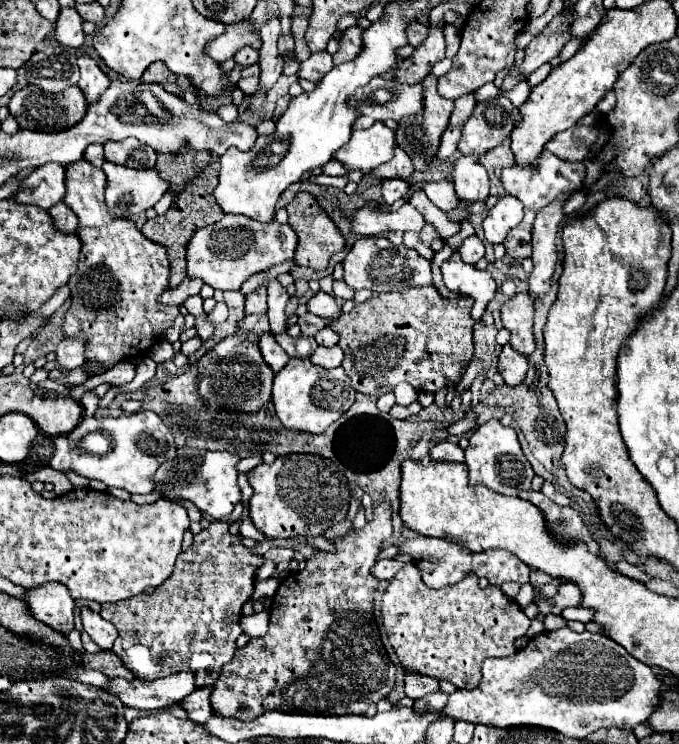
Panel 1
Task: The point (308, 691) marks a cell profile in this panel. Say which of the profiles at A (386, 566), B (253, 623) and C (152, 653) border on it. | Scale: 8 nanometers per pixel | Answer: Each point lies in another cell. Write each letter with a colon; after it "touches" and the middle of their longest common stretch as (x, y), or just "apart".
A: touches (371, 570)
B: touches (267, 630)
C: touches (223, 666)

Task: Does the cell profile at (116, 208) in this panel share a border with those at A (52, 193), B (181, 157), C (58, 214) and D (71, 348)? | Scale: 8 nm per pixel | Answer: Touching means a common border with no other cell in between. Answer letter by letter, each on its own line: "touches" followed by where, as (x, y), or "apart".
A: apart
B: touches (163, 177)
C: apart
D: apart

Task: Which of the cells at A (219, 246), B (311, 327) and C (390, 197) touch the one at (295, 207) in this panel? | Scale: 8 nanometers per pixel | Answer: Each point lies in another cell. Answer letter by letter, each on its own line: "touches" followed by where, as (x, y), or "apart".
A: touches (297, 239)
B: apart
C: apart

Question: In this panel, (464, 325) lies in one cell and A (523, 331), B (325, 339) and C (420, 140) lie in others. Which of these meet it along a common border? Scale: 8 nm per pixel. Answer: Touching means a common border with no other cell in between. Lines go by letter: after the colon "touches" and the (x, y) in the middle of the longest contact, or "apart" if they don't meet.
A: apart
B: touches (336, 332)
C: apart

